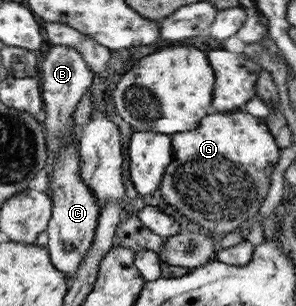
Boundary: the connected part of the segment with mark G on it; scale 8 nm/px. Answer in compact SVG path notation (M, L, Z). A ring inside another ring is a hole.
M245 109L229 111L230 114L210 114L204 118L204 124L192 132L172 135L172 144L176 144L172 168L168 168L168 176L164 176L164 186L160 187L163 202L174 206L186 218L198 223L205 230L228 233L236 230L242 222L250 220L262 208L270 188L270 176L280 158L278 141L268 130L268 125L259 117L252 116Z

